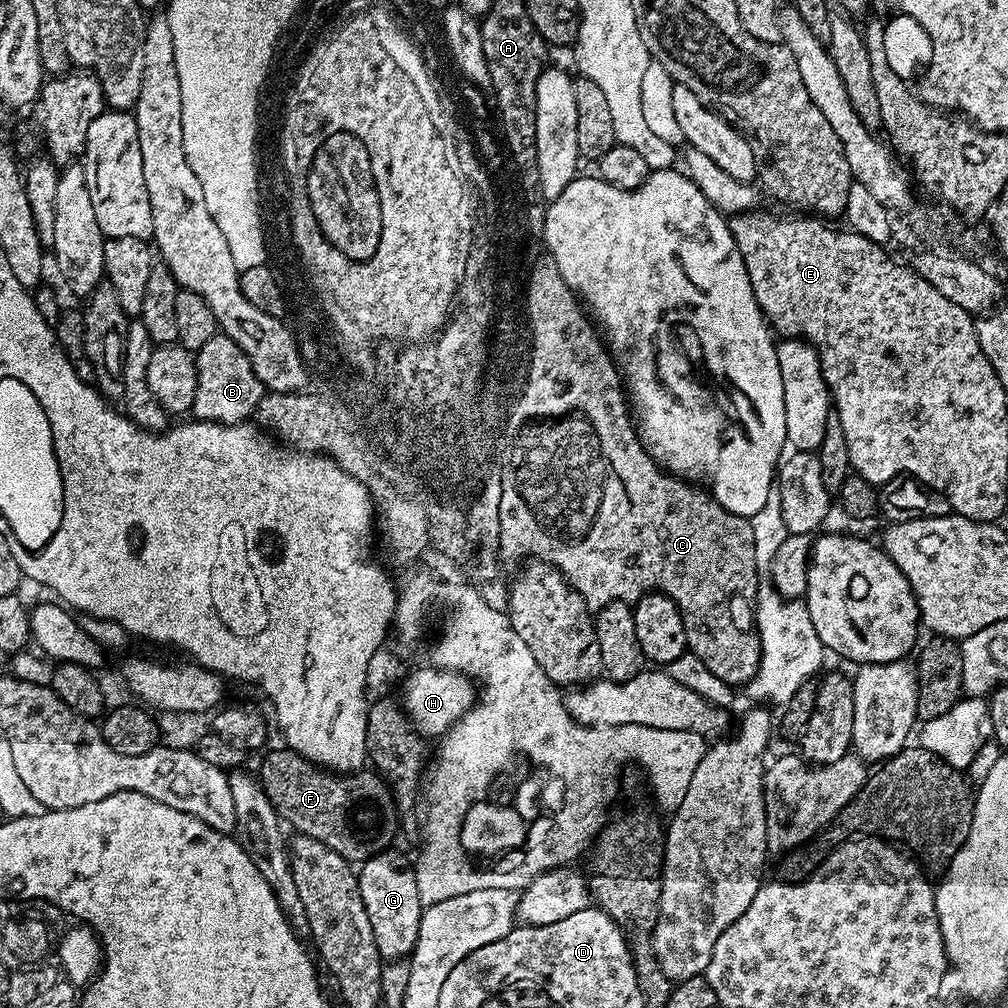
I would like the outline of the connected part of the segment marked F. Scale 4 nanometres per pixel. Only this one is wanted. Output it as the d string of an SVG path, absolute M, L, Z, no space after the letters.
M279 746L268 756L268 781L263 781L270 805L281 821L297 833L317 839L342 858L351 862L363 862L380 852L393 847L392 839L398 836L398 805L394 793L384 777L372 770L357 770L351 774L340 774L312 764L287 746Z

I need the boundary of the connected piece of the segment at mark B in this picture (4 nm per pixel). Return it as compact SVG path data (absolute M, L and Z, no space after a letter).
M218 334L195 353L198 370L198 394L194 396L191 415L216 424L238 424L253 415L266 394L264 383L254 374L250 358L229 336Z

